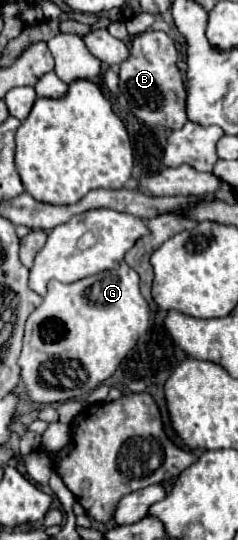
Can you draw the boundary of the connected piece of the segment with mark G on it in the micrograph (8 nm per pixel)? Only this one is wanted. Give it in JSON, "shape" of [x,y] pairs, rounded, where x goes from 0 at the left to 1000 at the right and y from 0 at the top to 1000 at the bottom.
{"shape":[[[513,485],[479,500],[445,500],[303,526],[218,519],[185,559],[118,585],[101,615],[101,644],[76,667],[84,700],[109,730],[143,748],[218,748],[361,737],[412,711],[454,704],[529,656],[571,641],[580,626],[622,611],[622,563],[588,544],[580,507]]]}

